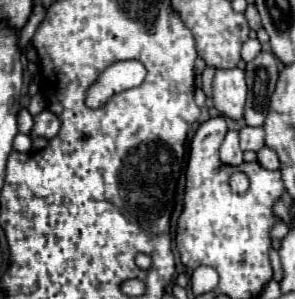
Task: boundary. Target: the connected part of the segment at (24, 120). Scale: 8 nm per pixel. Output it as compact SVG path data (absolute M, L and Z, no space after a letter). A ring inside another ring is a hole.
M20 110L18 114L18 128L22 134L30 134L32 132L32 126L34 126L34 118L30 116L28 110Z

